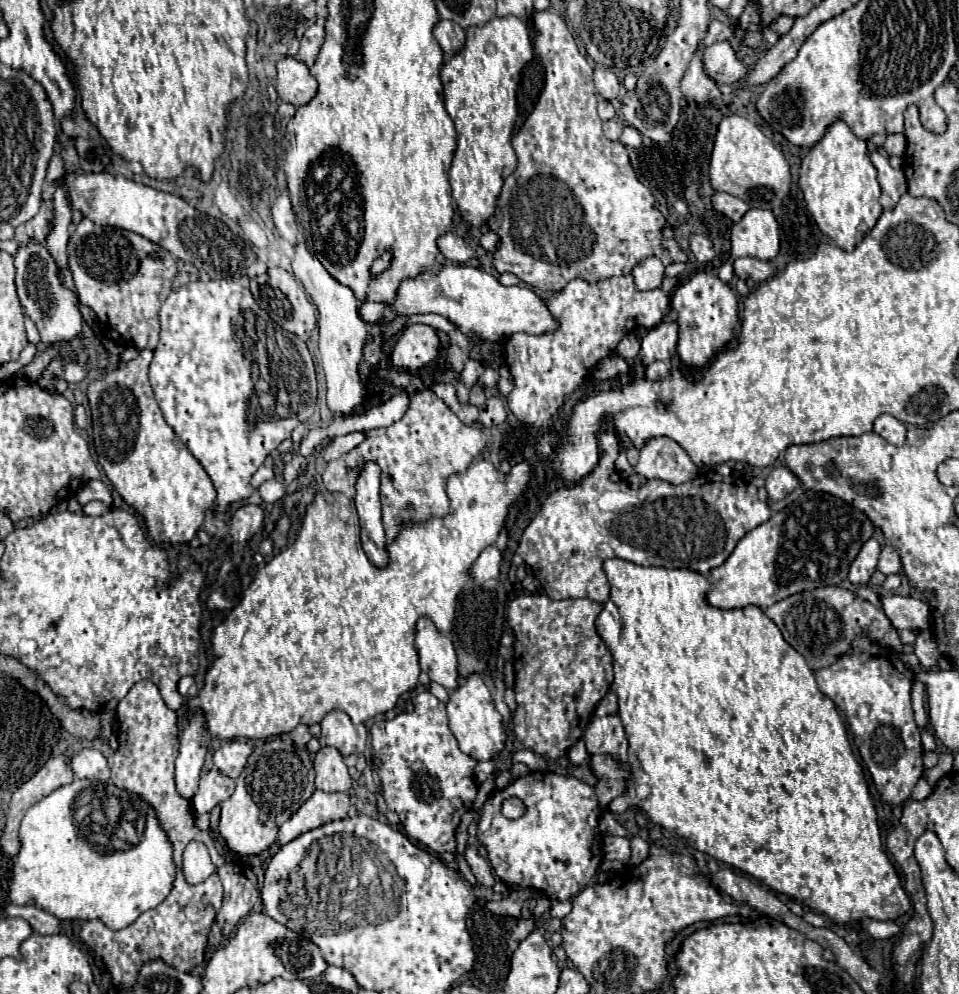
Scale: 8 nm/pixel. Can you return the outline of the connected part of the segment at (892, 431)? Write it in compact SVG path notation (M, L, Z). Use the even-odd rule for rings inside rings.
M880 415L874 421L874 431L880 437L884 437L888 443L892 443L892 445L904 445L904 441L906 441L906 427L904 427L904 423L894 419L892 415Z

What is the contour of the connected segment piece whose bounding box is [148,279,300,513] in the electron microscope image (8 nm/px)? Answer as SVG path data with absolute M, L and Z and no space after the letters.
M224 279L194 281L172 291L160 309L160 343L148 373L166 423L200 461L216 487L216 513L228 513L232 503L252 495L250 479L256 469L300 425L298 417L248 423L246 399L254 393L254 383L244 355L234 357L234 331L226 319L230 317L228 297L230 285Z

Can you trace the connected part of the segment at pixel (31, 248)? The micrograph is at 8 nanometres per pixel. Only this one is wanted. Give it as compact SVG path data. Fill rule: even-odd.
M30 241L14 255L14 265L16 265L16 289L20 303L24 307L24 313L36 321L42 343L52 345L58 341L74 339L82 329L82 315L76 305L78 299L76 293L72 293L62 285L58 277L58 267L50 257L50 253L40 243Z

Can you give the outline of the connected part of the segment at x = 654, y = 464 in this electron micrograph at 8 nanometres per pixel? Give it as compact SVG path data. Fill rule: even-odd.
M656 437L640 449L636 473L644 475L646 479L662 479L672 485L680 485L694 479L698 475L698 467L676 441Z

